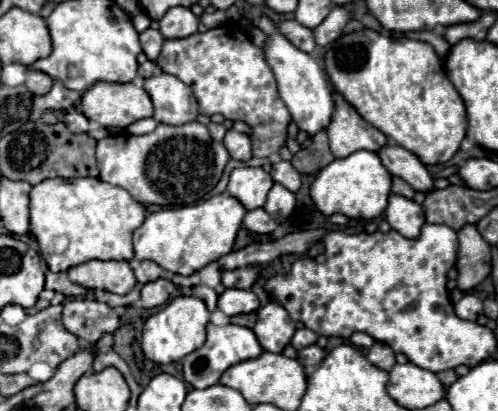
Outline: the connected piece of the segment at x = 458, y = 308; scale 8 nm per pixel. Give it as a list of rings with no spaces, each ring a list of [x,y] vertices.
[[[466,293],[458,303],[454,303],[454,311],[460,319],[468,319],[468,321],[476,321],[478,315],[482,313],[482,301],[472,295],[472,293]]]

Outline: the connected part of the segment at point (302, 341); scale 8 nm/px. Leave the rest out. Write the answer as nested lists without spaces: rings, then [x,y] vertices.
[[[306,327],[298,329],[298,331],[294,333],[294,337],[292,337],[292,345],[294,345],[296,349],[304,349],[304,347],[316,343],[316,341],[318,341],[318,335],[316,335],[312,329],[306,329]]]

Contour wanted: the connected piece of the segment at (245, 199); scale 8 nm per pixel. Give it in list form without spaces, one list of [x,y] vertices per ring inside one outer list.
[[[242,167],[232,171],[228,193],[236,197],[250,211],[250,209],[264,207],[272,185],[274,181],[270,173],[266,173],[262,167]]]

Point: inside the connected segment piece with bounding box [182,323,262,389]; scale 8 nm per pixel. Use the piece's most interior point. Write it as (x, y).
(227, 345)

